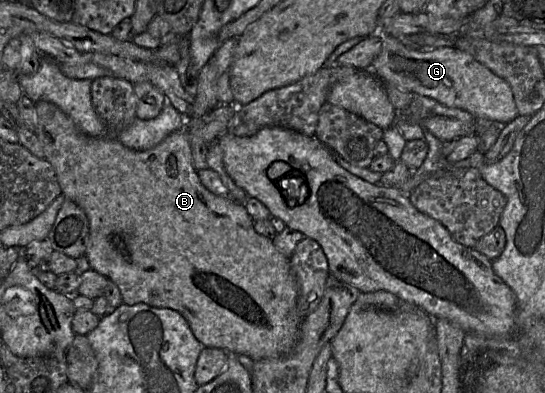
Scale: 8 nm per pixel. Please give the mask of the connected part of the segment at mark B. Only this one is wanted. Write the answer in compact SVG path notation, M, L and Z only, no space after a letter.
M39 101L34 103L34 107L34 133L42 145L45 159L56 173L61 194L75 202L89 220L89 235L85 251L89 267L119 288L123 304L132 306L144 303L152 307L173 309L184 317L193 335L204 347L221 349L237 356L245 355L253 361L283 357L293 350L299 338L303 319L297 309L297 285L290 270L290 259L275 248L271 239L254 230L254 220L248 214L245 203L238 203L230 197L215 195L201 183L192 161L188 136L190 125L185 125L182 130L171 133L149 150L137 151L125 147L115 134L107 137L91 137L82 133L73 120L53 103Z

